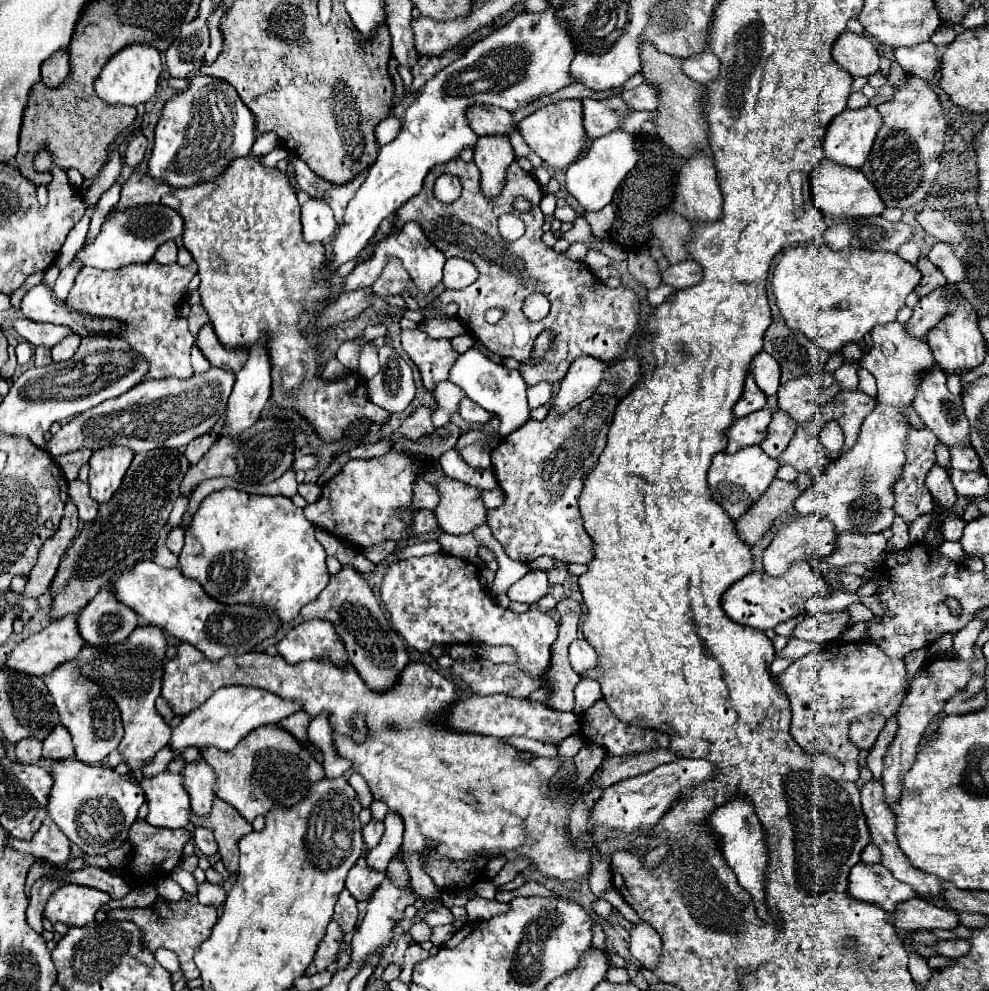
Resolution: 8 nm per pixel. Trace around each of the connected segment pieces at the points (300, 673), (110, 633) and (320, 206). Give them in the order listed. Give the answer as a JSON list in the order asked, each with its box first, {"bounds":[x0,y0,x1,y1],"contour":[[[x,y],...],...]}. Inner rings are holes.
[{"bounds":[162,642,590,880],"contour":[[[182,642],[176,646],[178,654],[174,660],[164,660],[164,682],[162,682],[162,698],[166,698],[166,702],[172,706],[172,710],[176,714],[188,714],[192,712],[194,708],[198,708],[204,700],[208,700],[218,688],[222,686],[234,686],[234,684],[246,684],[246,686],[256,686],[256,688],[264,688],[272,694],[278,694],[278,696],[284,696],[284,698],[290,698],[290,700],[302,700],[304,702],[304,712],[310,714],[310,718],[316,718],[320,712],[330,712],[330,724],[332,724],[332,732],[334,732],[334,748],[336,748],[336,754],[342,756],[342,758],[350,758],[356,766],[356,770],[364,776],[374,798],[376,800],[384,800],[392,812],[400,812],[402,820],[404,820],[404,826],[406,826],[406,832],[404,832],[404,858],[408,858],[412,852],[426,852],[426,856],[434,856],[434,858],[452,858],[452,860],[472,860],[472,858],[478,858],[478,856],[488,856],[488,858],[494,858],[494,856],[504,856],[504,854],[510,854],[510,862],[516,860],[518,856],[528,856],[532,858],[532,866],[536,866],[544,876],[552,876],[552,878],[558,878],[558,880],[580,880],[584,874],[590,872],[590,852],[584,850],[584,852],[578,852],[574,850],[574,842],[570,838],[570,834],[566,832],[566,824],[568,824],[568,814],[570,814],[570,806],[574,804],[576,800],[576,792],[574,790],[560,790],[556,788],[556,782],[548,784],[548,796],[544,796],[544,782],[540,780],[536,768],[532,764],[524,764],[520,758],[518,758],[518,750],[504,744],[502,740],[496,740],[492,736],[480,736],[480,734],[456,734],[454,730],[448,730],[448,728],[442,728],[442,726],[436,726],[434,720],[438,718],[444,718],[444,710],[460,698],[460,694],[456,692],[454,684],[448,682],[444,676],[440,676],[438,672],[434,672],[430,666],[426,664],[420,664],[420,662],[410,662],[408,668],[402,672],[402,678],[400,682],[386,694],[378,694],[378,692],[372,692],[370,688],[366,688],[366,684],[362,682],[362,678],[358,676],[358,672],[348,666],[346,670],[338,668],[338,666],[332,666],[332,662],[328,660],[306,660],[306,662],[300,662],[296,666],[288,666],[288,662],[284,662],[284,658],[280,656],[268,656],[268,654],[262,654],[262,652],[254,652],[254,654],[242,654],[242,656],[224,656],[220,660],[208,660],[204,658],[204,654],[200,654],[200,650],[196,650],[194,646]],[[352,712],[362,712],[366,718],[368,718],[368,726],[376,726],[376,734],[372,734],[372,738],[368,738],[368,742],[364,744],[358,744],[358,742],[352,742],[352,738],[348,738],[348,718]]]},{"bounds":[78,582,138,646],"contour":[[[106,582],[96,598],[78,614],[78,628],[86,644],[104,646],[118,644],[138,626],[138,616],[128,606],[122,606],[110,582]]]},{"bounds":[302,198,336,242],"contour":[[[310,198],[302,204],[302,228],[306,242],[328,242],[336,232],[336,220],[324,200]]]}]

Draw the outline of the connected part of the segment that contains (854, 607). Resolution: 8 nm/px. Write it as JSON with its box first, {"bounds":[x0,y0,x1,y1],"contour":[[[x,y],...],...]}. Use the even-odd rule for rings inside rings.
{"bounds":[848,602,874,627],"contour":[[[855,602],[848,607],[851,615],[849,627],[860,621],[868,621],[874,617],[873,612],[862,603]]]}

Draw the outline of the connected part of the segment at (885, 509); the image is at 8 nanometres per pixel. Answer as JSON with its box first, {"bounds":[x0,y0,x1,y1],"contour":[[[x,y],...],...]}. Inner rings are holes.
{"bounds":[794,322,934,534],"contour":[[[900,322],[876,326],[872,330],[872,340],[872,350],[864,354],[860,362],[878,382],[878,406],[866,416],[856,446],[828,464],[826,470],[814,478],[814,484],[794,500],[798,514],[820,514],[834,522],[838,534],[844,530],[882,532],[890,528],[894,520],[892,482],[902,474],[904,442],[910,430],[902,408],[910,406],[910,400],[916,396],[920,386],[918,372],[934,364],[928,342],[908,336]]]}

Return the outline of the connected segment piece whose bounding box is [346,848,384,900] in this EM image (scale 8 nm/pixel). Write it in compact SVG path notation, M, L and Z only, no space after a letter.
M366 848L360 856L360 860L352 866L348 880L346 880L346 890L356 898L356 900L368 900L376 886L384 880L384 872L378 872L366 864Z

